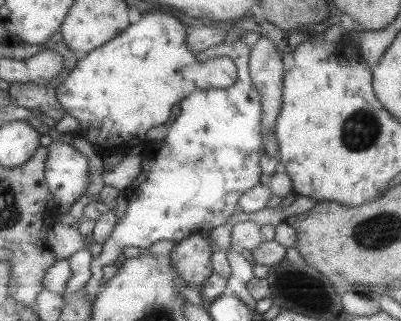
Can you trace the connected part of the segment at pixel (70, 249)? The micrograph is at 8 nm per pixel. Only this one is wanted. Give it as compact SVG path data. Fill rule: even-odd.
M55 222L47 241L57 260L68 260L75 252L85 248L85 246L91 250L94 257L102 253L102 244L95 241L87 243L85 235L79 231L77 225L68 224L67 222Z

